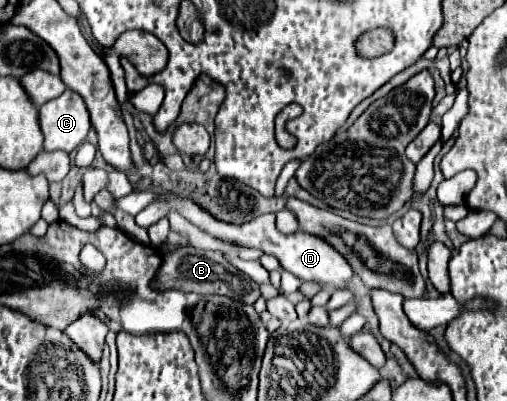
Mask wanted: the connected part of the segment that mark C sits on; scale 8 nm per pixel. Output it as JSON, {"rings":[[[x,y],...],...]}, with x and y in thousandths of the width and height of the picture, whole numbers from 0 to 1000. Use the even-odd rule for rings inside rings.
{"rings":[[[130,224],[79,269],[79,319],[91,374],[150,374],[178,324],[174,269],[158,234]]]}

